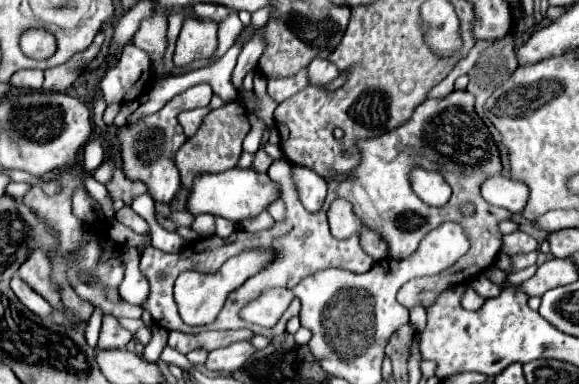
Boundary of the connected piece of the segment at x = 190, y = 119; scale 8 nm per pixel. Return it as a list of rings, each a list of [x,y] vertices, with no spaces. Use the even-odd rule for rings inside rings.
[[[206,106],[206,108],[196,108],[196,110],[184,110],[184,112],[178,114],[178,122],[180,122],[180,126],[184,128],[186,138],[190,138],[190,136],[198,130],[198,126],[200,126],[202,118],[208,114],[208,110],[210,110],[210,108]]]

